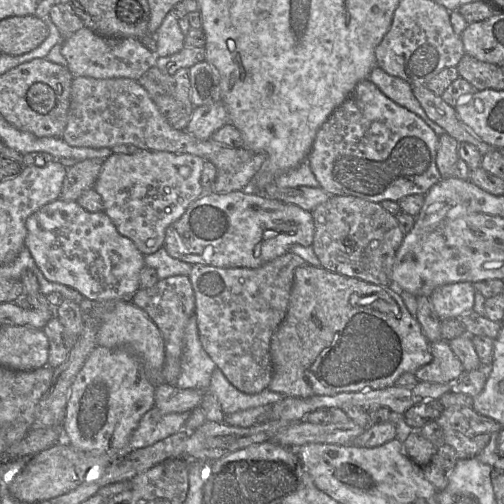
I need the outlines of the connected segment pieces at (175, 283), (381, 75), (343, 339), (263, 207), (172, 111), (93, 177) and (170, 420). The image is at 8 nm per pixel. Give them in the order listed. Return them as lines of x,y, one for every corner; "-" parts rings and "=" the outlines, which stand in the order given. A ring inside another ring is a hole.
175,275
159,280
151,288
139,288
131,301
144,310
159,328
165,342
165,364
162,379
165,383
176,385
181,373
181,358
187,323
195,316
195,295
188,276
=
379,67
372,69
368,80
389,99
420,117
438,136
446,133
441,126
428,118
406,81
387,74
=
310,264
297,267
294,271
294,281
290,294
289,306
283,321
272,335
270,342
270,356
272,361
272,380
267,388
273,392
281,393
287,397
336,395
340,393
361,392
388,388
395,386
397,379
402,374
414,374
418,369
429,364
433,358
430,351
430,342
423,333
420,323
416,317
410,314
403,299
392,288
392,286
389,287
376,285
358,278
330,272
322,267
314,267
-
352,294
357,294
359,297
375,295
378,298
373,300
373,303
371,304
365,304
361,306
352,305
349,301
=
254,188
229,193
205,192
167,229
164,247
168,254
190,264
222,268
258,268
287,253
293,245
311,246
315,226
311,212
299,206
269,198
=
151,67
137,81
170,126
186,130
195,108
190,101
189,69
170,75
=
86,159
67,168
60,198
77,201
82,193
93,188
103,165
101,159
=
156,407
147,411
129,440
130,449
142,449
155,444
175,433
180,432
190,412
163,413

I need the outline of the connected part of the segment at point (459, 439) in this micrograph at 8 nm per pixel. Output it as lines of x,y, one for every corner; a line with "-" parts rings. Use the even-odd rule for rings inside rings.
454,391
447,392
439,398
443,411
436,422
442,428
444,442
450,445
459,459
474,458
489,443
493,433
501,427
494,419
476,412
473,407
473,397

